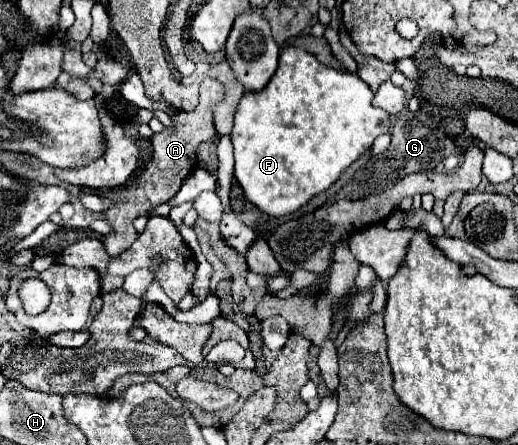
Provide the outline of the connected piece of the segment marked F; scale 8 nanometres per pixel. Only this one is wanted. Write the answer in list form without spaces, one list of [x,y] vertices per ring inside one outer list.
[[[299,47],[281,49],[279,69],[261,93],[245,93],[231,129],[235,147],[235,179],[243,187],[245,197],[269,217],[285,217],[295,213],[315,195],[327,191],[339,175],[353,165],[379,135],[389,133],[389,115],[371,105],[373,93],[365,81],[347,71],[335,71],[321,65],[311,53]]]

